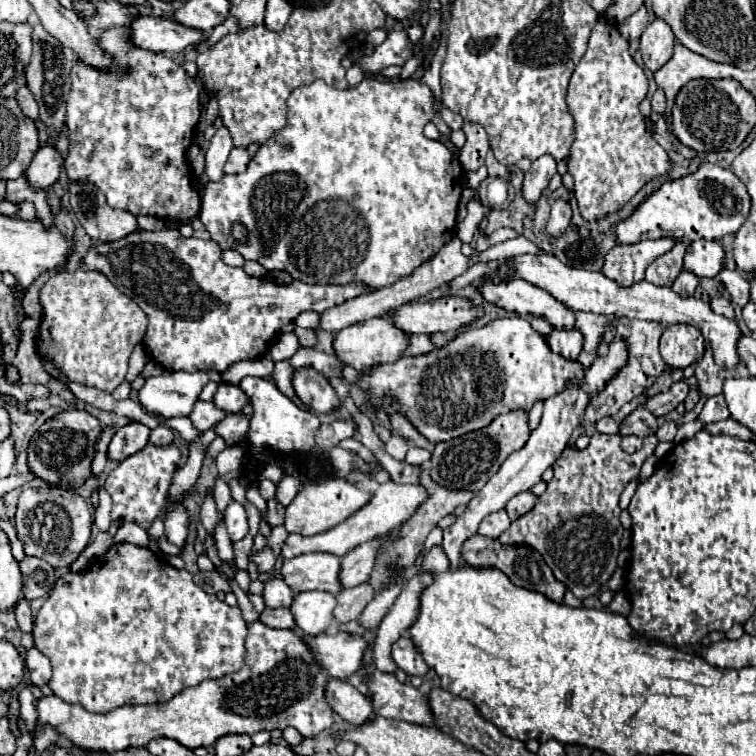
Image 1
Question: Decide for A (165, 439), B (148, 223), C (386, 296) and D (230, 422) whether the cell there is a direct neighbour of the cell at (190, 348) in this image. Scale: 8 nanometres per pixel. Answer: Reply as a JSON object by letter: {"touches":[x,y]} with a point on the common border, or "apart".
{"A":"apart","B":{"touches":[152,231]},"C":{"touches":[345,301]},"D":"apart"}

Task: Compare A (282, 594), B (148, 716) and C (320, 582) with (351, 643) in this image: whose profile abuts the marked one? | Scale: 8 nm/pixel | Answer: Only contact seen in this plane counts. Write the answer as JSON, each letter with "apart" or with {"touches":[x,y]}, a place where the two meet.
{"A":"apart","B":{"touches":[316,658]},"C":"apart"}

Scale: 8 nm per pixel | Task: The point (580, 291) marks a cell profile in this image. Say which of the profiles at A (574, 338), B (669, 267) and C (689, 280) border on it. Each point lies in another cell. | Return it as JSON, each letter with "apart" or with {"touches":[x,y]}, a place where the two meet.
{"A":"apart","B":{"touches":[657,285]},"C":{"touches":[680,295]}}

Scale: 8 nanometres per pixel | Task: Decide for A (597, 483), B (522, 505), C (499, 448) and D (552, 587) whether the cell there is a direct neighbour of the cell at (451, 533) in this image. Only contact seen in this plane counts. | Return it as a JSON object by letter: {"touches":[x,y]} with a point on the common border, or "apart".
{"A":{"touches":[559,455]},"B":{"touches":[515,495]},"C":{"touches":[504,462]},"D":{"touches":[465,542]}}

